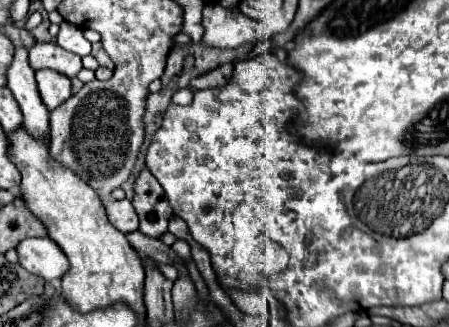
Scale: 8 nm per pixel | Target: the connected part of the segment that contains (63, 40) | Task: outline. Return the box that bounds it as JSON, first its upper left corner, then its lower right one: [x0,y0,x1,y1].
[56,21,92,57]

